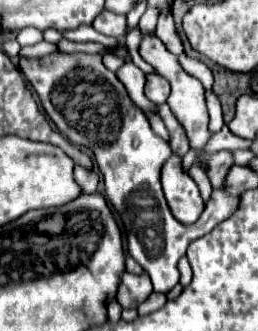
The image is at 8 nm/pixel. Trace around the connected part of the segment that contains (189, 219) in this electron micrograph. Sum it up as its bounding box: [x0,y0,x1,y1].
[162,154,204,224]

